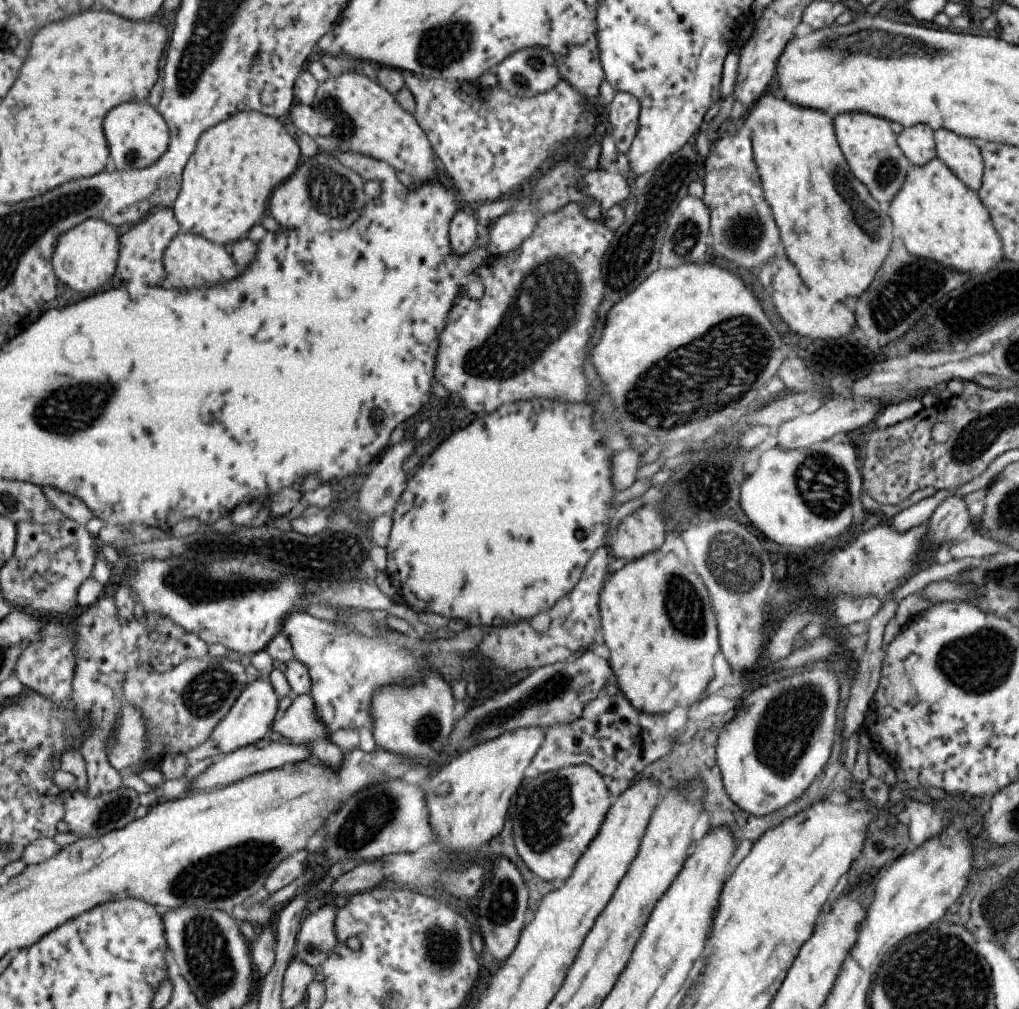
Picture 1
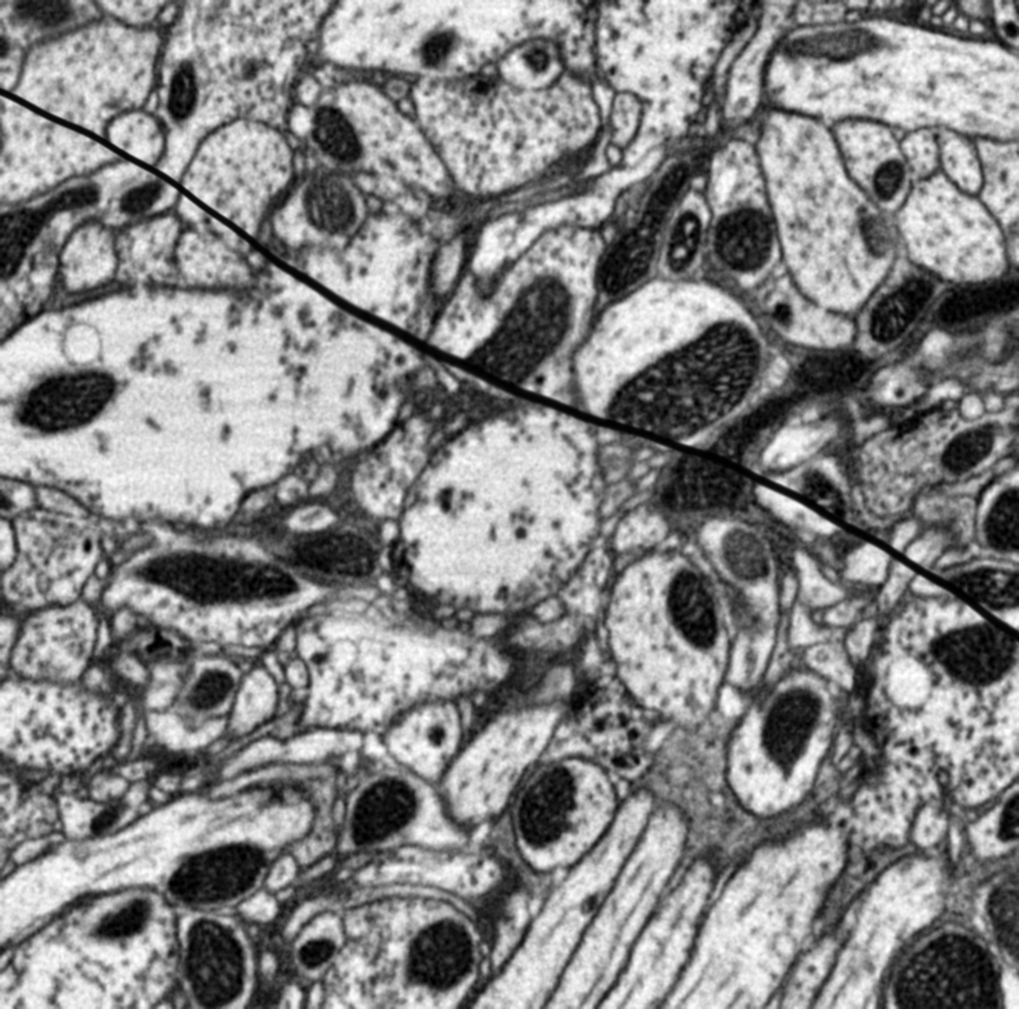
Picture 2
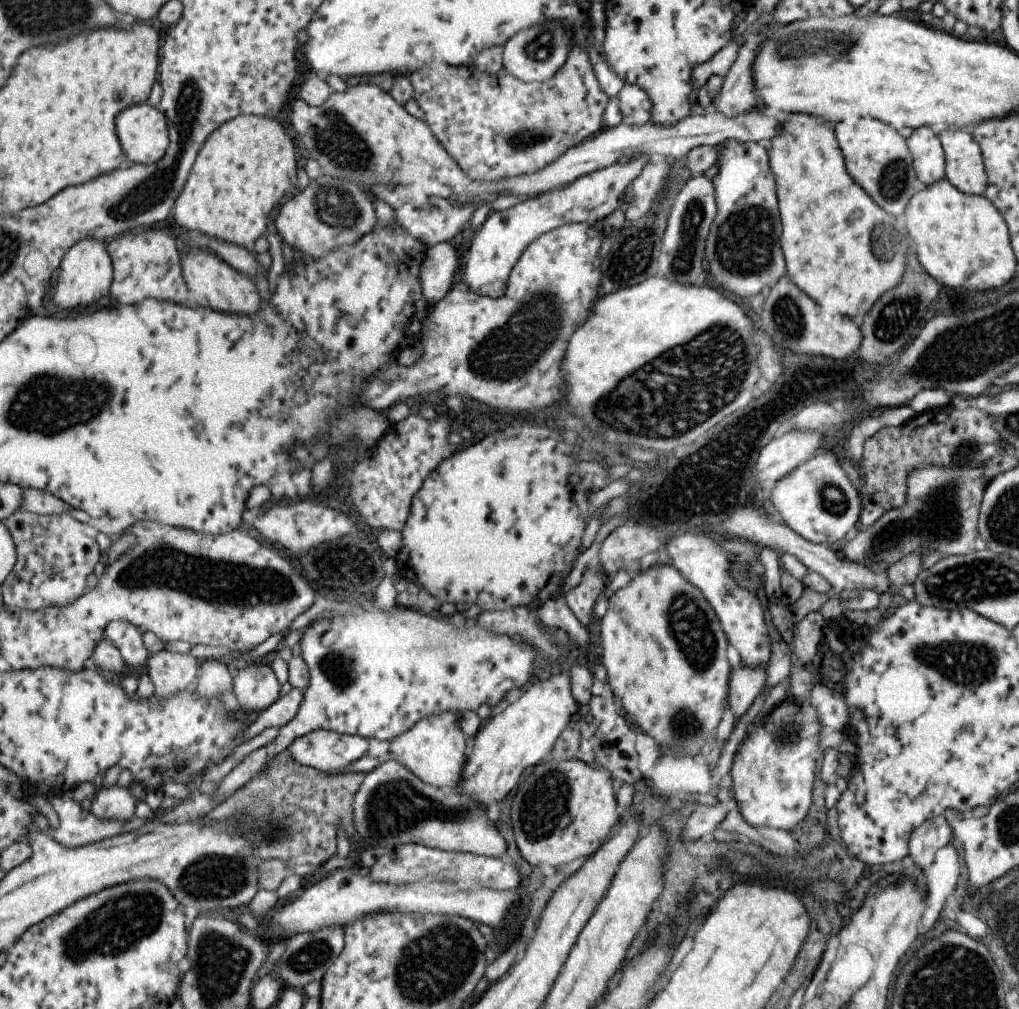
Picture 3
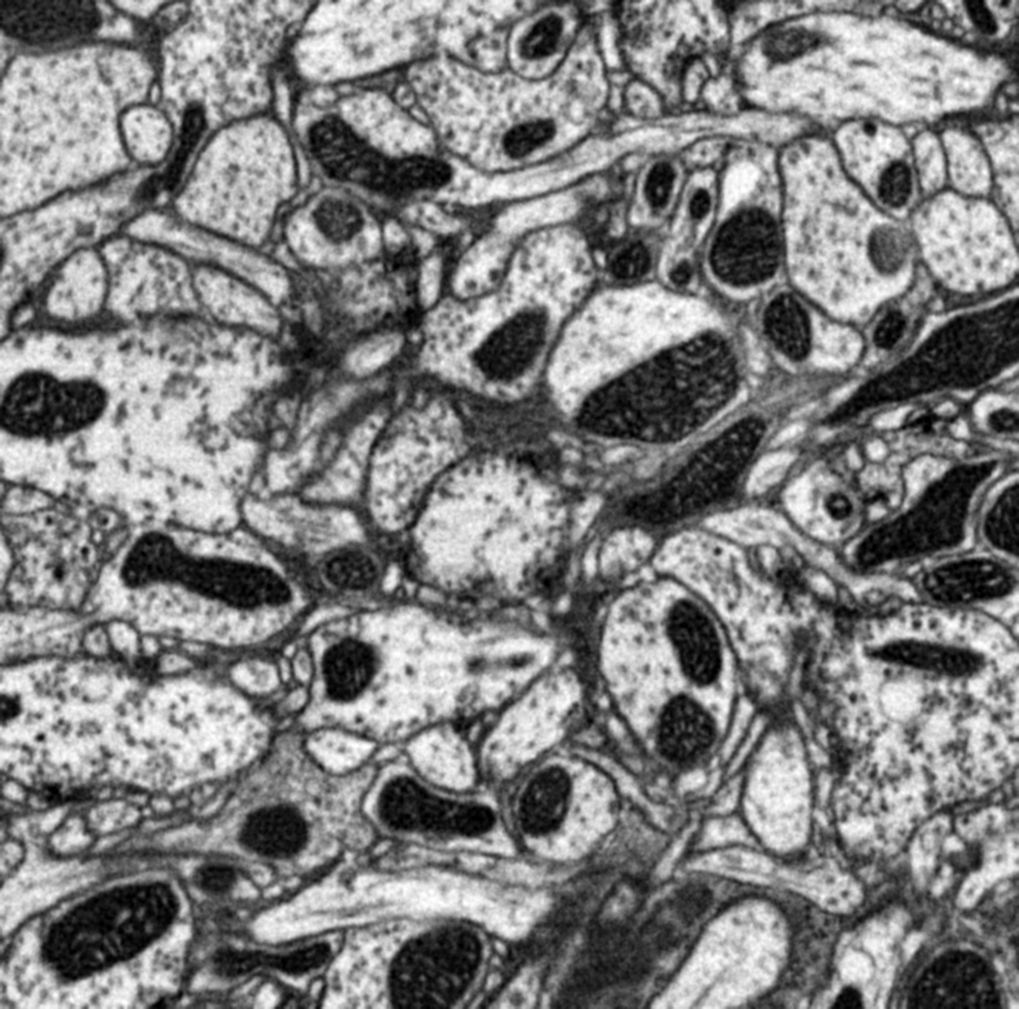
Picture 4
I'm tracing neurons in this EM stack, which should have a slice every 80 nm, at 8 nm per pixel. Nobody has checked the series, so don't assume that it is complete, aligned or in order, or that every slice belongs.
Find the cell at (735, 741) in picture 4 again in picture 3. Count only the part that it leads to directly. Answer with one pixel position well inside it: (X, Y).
(745, 683)

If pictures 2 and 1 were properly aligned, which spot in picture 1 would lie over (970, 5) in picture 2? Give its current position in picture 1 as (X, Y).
(971, 4)

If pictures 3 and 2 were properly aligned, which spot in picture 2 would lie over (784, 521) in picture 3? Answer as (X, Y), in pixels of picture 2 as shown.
(789, 510)

